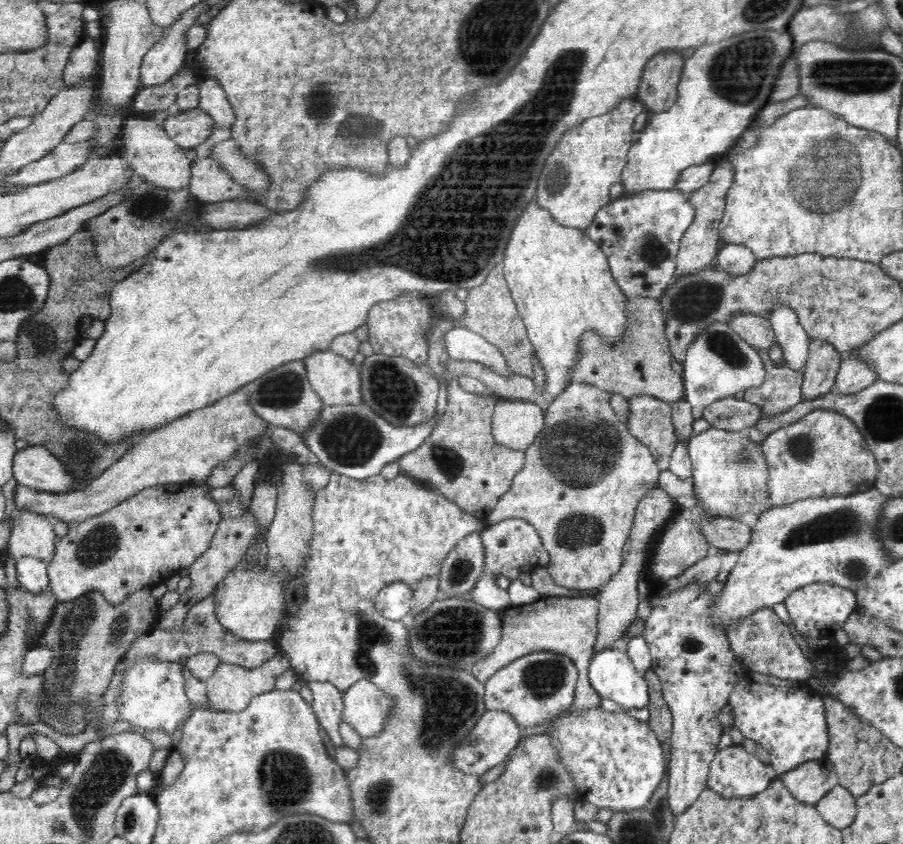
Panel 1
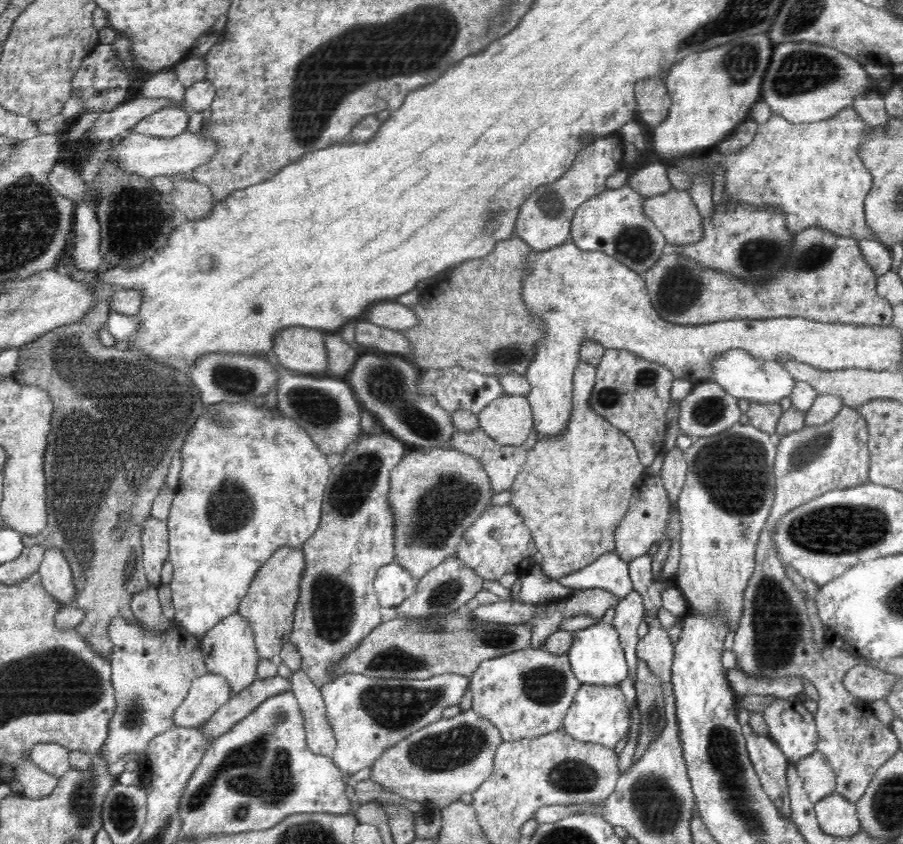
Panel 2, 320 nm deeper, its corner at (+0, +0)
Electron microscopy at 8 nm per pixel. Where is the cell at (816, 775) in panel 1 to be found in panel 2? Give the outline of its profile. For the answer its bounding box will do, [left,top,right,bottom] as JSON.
[794,750,836,803]

